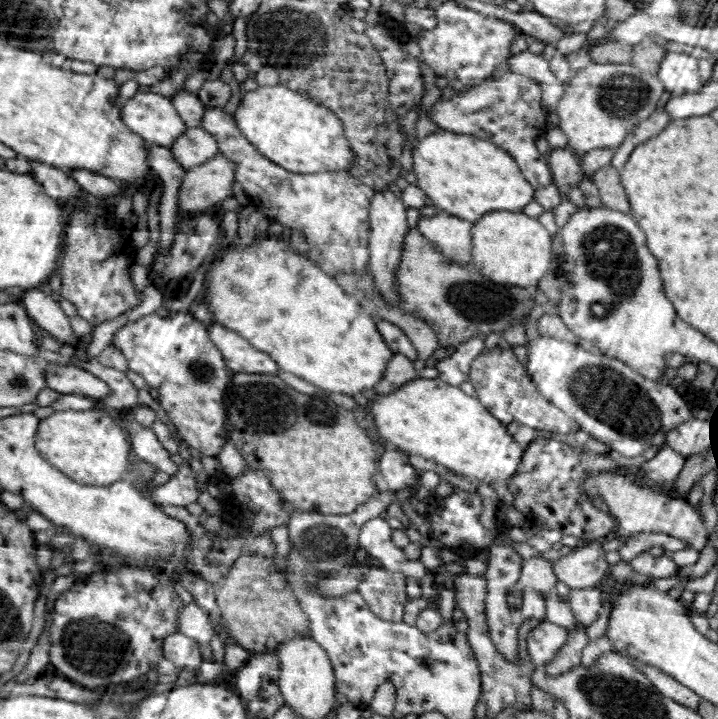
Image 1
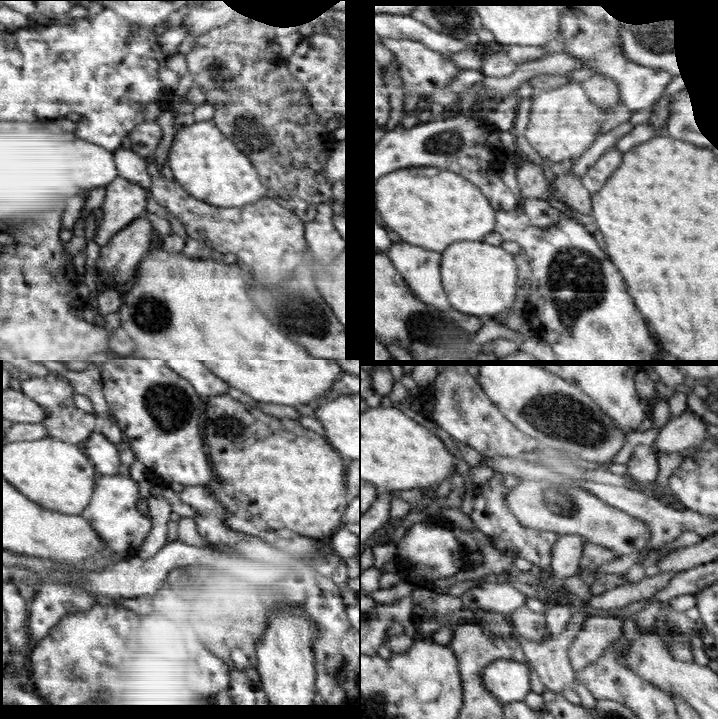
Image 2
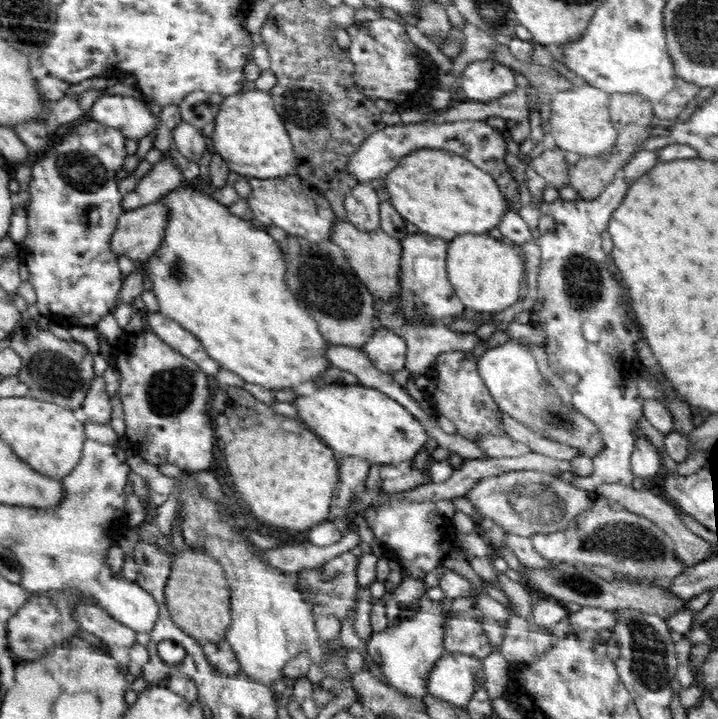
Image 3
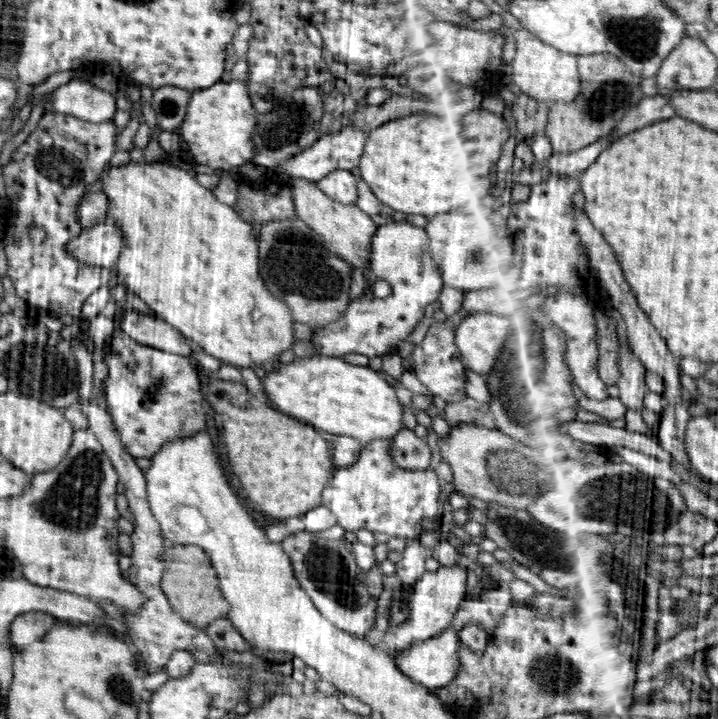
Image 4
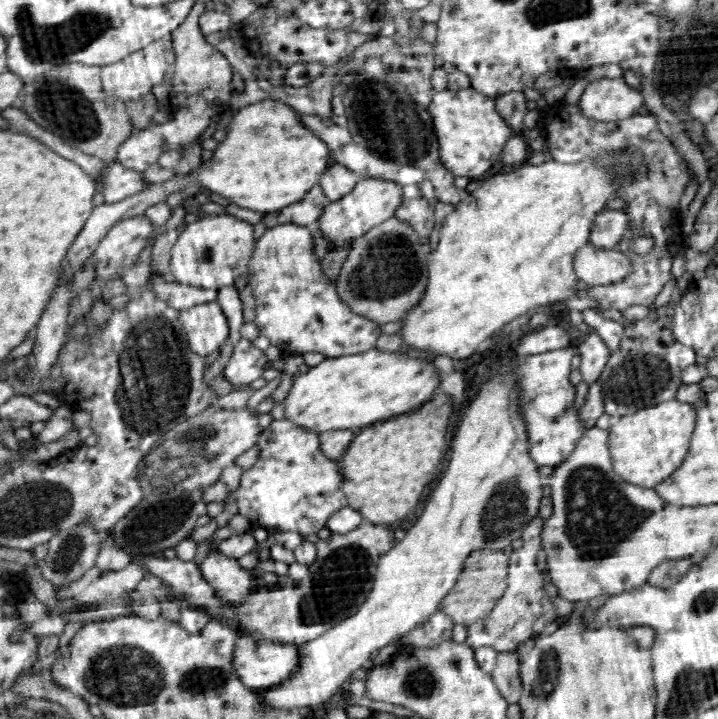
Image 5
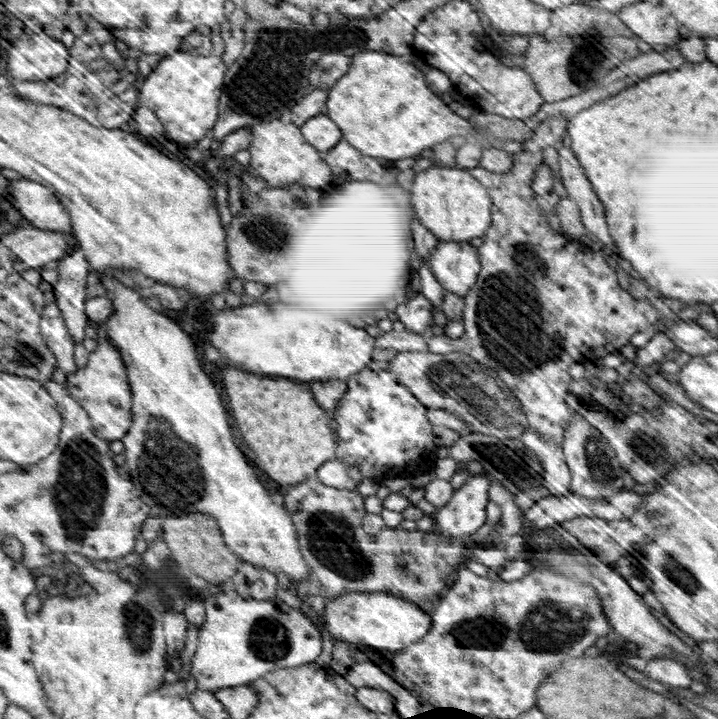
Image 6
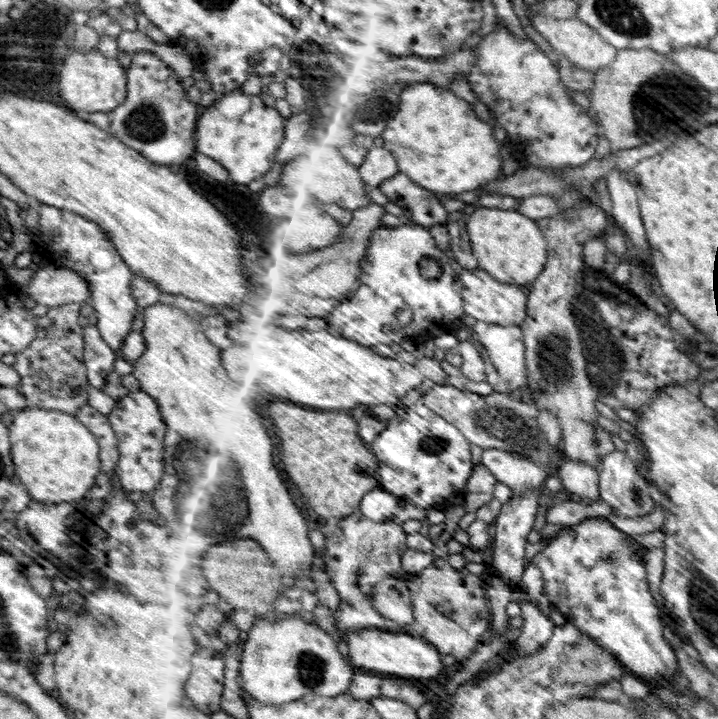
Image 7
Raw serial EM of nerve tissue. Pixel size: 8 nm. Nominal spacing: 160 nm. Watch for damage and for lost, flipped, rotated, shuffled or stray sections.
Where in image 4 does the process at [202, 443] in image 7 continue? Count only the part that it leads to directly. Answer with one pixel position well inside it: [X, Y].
[193, 504]

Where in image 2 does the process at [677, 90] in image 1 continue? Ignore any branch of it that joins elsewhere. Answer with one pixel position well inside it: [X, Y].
[591, 31]

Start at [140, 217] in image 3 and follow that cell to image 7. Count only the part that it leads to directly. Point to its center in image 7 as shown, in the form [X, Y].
[51, 286]

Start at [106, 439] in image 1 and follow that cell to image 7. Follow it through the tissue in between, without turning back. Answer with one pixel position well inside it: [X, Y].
[58, 458]

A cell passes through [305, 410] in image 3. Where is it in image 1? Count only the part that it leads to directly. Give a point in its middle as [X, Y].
[425, 418]

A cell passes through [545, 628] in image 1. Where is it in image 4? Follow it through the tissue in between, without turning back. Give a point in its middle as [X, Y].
[436, 663]

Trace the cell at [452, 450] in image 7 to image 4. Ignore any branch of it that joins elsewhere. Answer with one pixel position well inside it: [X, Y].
[375, 496]

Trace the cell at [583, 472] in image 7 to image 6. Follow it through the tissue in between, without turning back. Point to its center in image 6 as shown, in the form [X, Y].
[557, 478]

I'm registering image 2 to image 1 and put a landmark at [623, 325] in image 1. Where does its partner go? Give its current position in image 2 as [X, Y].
[598, 348]

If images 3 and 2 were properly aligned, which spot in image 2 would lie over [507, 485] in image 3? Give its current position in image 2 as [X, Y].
[512, 486]

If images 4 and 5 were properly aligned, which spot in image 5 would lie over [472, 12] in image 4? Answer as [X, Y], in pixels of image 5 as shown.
[207, 24]

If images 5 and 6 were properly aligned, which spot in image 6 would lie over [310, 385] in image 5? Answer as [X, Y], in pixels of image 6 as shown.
[359, 340]

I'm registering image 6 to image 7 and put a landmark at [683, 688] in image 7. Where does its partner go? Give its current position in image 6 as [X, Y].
[648, 636]

